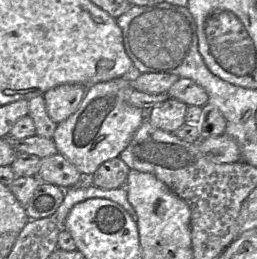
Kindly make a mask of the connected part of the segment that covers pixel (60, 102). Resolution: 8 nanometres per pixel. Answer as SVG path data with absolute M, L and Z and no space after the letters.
M61 84L46 91L43 96L49 117L56 124L65 121L79 107L86 89L80 84Z

